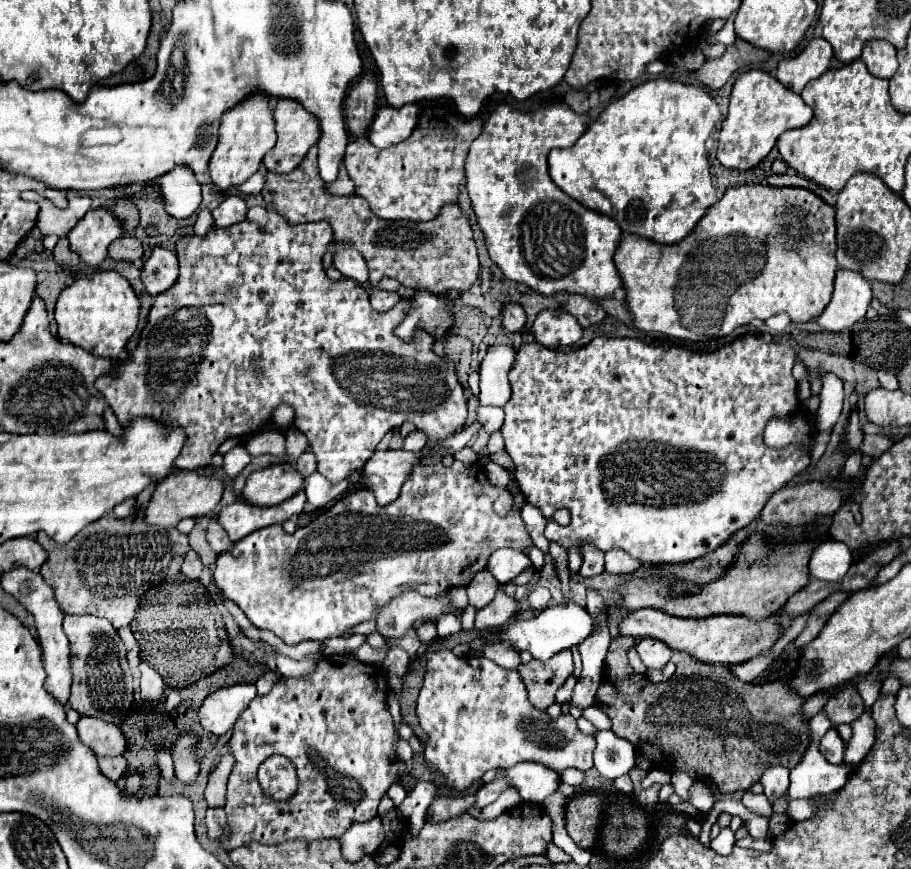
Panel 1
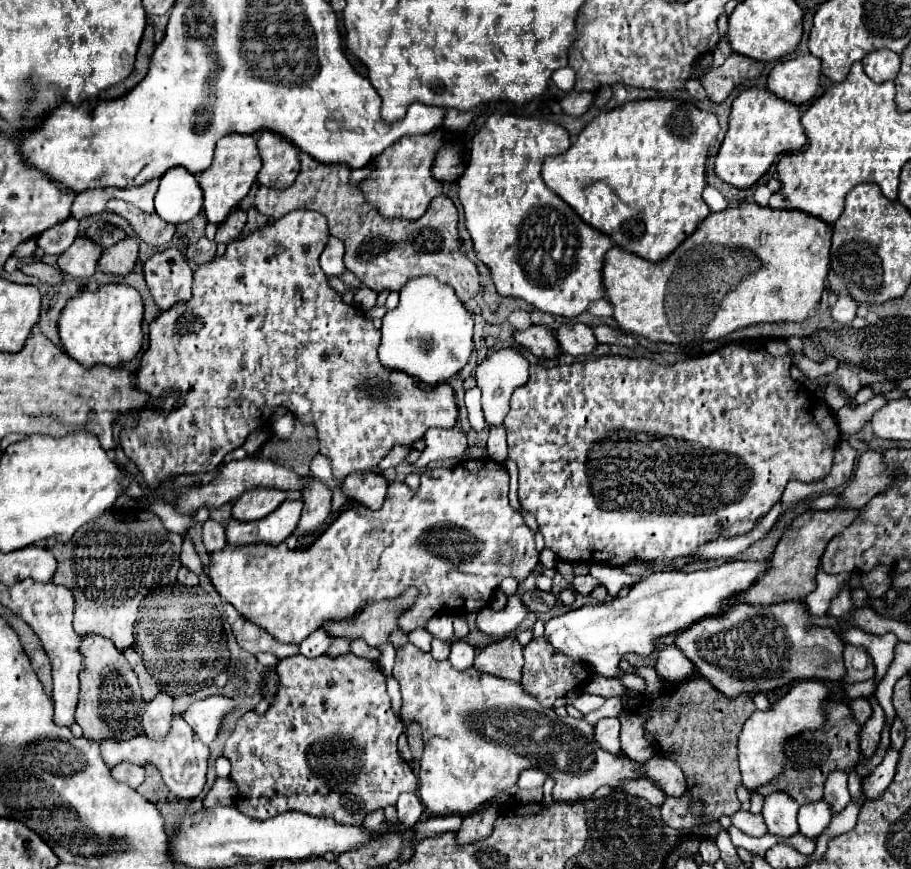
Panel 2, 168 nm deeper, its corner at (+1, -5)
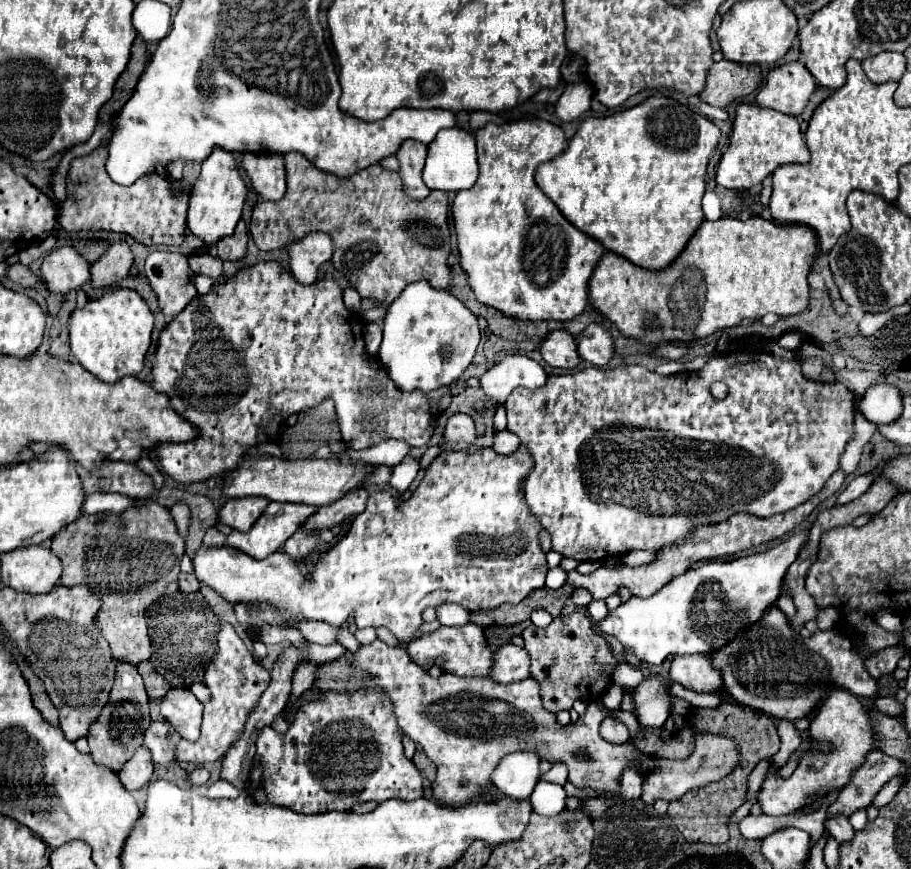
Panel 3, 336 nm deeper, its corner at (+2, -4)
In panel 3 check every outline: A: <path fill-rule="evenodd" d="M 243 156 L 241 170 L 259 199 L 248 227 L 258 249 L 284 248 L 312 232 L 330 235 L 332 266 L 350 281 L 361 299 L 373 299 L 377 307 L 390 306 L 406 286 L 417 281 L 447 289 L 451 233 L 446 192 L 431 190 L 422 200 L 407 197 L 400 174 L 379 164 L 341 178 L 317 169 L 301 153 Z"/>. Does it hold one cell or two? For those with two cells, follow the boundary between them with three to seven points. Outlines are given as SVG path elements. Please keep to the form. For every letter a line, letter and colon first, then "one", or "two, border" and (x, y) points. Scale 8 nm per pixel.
A: two, border (283, 155), (286, 186), (283, 196), (277, 200), (259, 201)

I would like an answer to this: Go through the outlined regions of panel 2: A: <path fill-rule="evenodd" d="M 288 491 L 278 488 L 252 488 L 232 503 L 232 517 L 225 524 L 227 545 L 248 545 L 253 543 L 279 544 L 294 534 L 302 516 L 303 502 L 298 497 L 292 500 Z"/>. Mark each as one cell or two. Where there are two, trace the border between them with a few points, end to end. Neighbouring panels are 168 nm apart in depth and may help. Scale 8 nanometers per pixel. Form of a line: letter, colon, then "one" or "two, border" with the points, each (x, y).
A: two, border (290, 497), (286, 498), (263, 517), (249, 521), (231, 518)

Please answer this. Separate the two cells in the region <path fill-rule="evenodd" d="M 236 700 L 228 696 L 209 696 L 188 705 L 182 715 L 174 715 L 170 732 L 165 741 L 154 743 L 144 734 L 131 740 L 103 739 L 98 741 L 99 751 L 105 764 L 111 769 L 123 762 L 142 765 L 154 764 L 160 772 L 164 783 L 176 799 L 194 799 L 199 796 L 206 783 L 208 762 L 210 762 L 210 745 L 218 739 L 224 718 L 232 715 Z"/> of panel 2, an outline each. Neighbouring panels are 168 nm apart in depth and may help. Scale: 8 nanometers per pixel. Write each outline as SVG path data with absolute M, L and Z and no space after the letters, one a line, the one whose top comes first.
M209 696L205 700L198 700L188 705L187 710L182 713L185 722L191 726L195 735L210 746L218 739L224 718L232 715L236 707L236 700L228 696Z
M174 715L170 732L165 741L154 743L144 734L131 740L103 739L98 741L99 751L105 764L111 769L123 762L142 765L154 764L160 772L164 783L176 799L194 799L199 796L206 783L208 762L210 762L210 747L206 746L199 736L195 735L191 726L185 722L182 715Z

